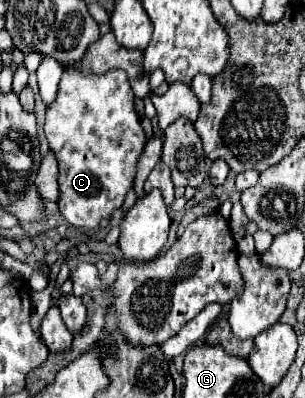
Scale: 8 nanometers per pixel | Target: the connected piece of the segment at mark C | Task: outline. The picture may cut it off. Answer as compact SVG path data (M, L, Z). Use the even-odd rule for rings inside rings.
M65 69L57 97L47 107L45 135L59 165L61 215L75 227L95 229L101 219L109 219L113 209L123 205L147 143L127 73L113 69L103 75L83 75Z

